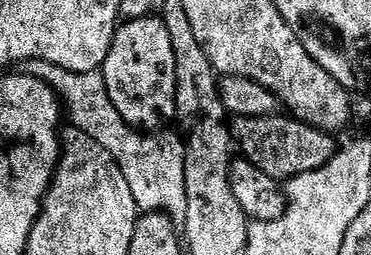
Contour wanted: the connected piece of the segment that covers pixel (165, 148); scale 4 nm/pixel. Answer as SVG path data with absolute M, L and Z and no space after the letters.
M46 62L24 63L23 70L52 86L67 111L68 121L70 118L73 121L70 123L76 129L99 140L99 144L103 144L103 148L111 152L111 156L127 176L127 182L131 184L138 211L164 212L170 216L184 215L188 194L185 187L185 144L180 137L150 136L128 126L123 116L119 116L115 104L111 104L111 96L100 70L71 74L67 68L59 68Z

